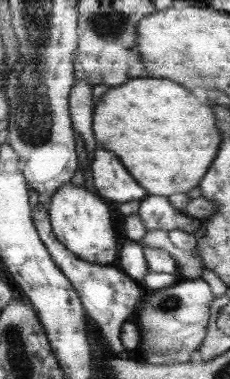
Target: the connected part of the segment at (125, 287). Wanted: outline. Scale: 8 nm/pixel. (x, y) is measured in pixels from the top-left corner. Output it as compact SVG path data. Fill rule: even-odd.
M37 204L32 208L32 218L35 220L36 232L39 234L40 240L45 248L48 248L49 256L60 267L60 271L68 277L72 287L76 289L80 304L89 318L92 318L98 326L105 348L110 352L110 356L127 359L127 350L123 348L120 341L120 326L128 320L131 314L135 313L137 305L141 302L140 283L129 278L116 264L101 266L79 260L55 239L47 210Z

